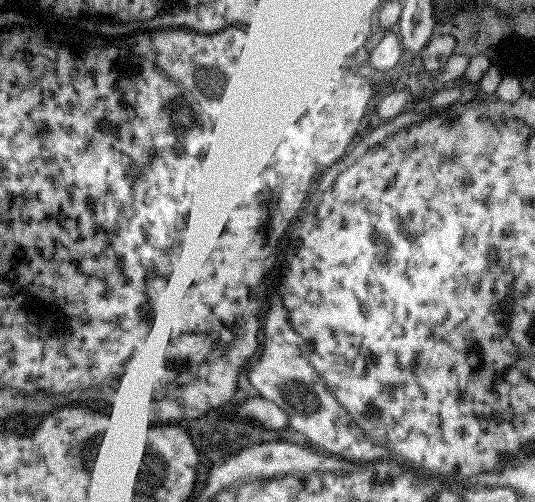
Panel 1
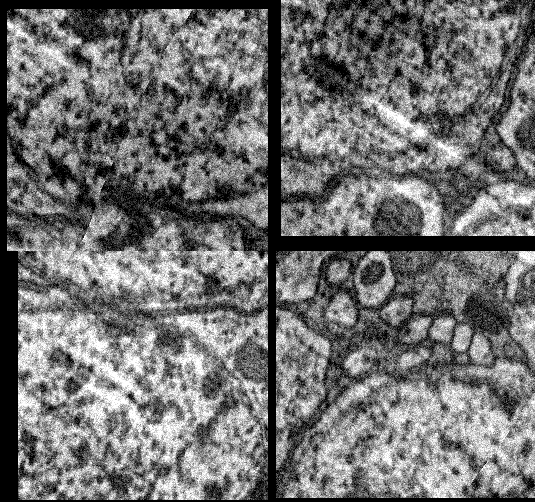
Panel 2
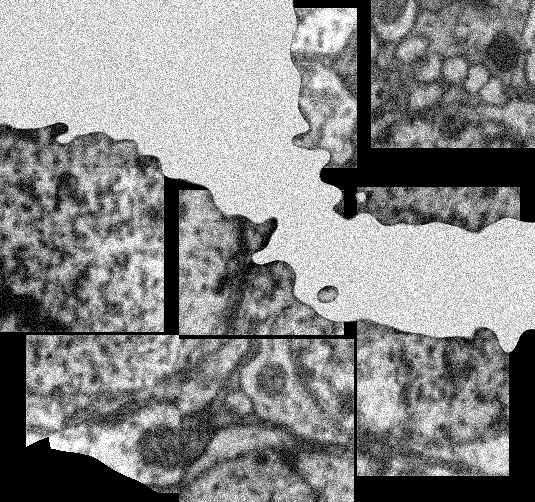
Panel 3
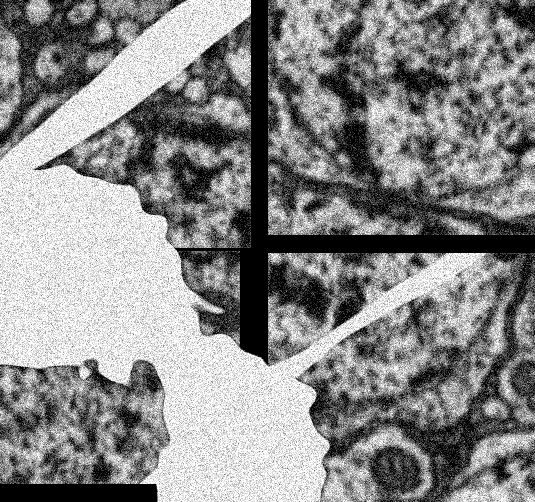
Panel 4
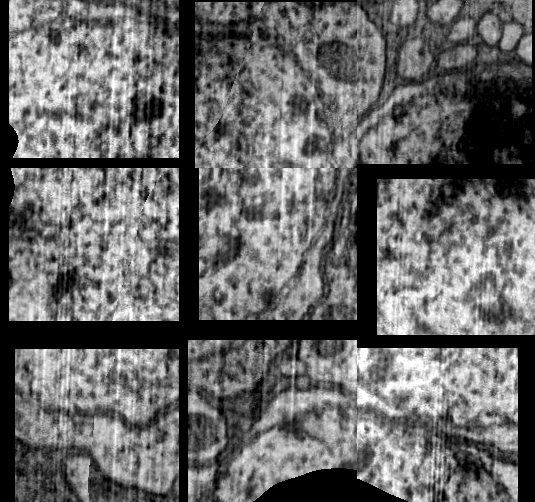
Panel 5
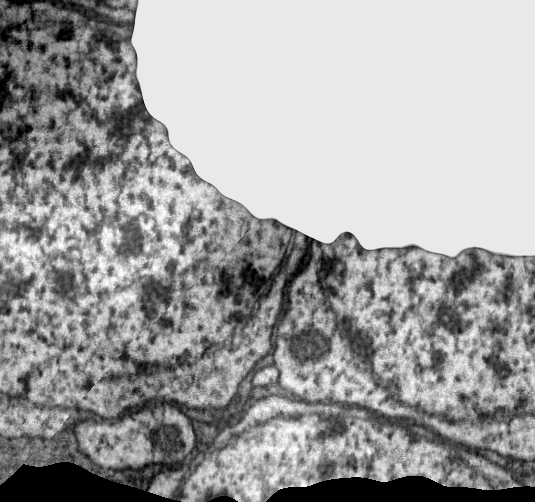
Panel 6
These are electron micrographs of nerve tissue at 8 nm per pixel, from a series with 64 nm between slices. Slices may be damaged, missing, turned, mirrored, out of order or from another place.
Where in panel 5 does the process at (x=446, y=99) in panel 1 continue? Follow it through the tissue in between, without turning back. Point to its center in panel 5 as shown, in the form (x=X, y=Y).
(x=464, y=54)

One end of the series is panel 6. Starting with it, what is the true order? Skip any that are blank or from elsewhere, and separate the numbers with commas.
6, 5, 4, 3, 2, 1

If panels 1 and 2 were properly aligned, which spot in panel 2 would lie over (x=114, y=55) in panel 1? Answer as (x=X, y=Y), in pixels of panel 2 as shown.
(x=153, y=334)

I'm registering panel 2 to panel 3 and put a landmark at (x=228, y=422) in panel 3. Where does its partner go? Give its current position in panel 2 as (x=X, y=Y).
(x=490, y=179)

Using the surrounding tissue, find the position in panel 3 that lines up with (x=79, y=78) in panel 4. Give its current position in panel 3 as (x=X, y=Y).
(x=397, y=114)

